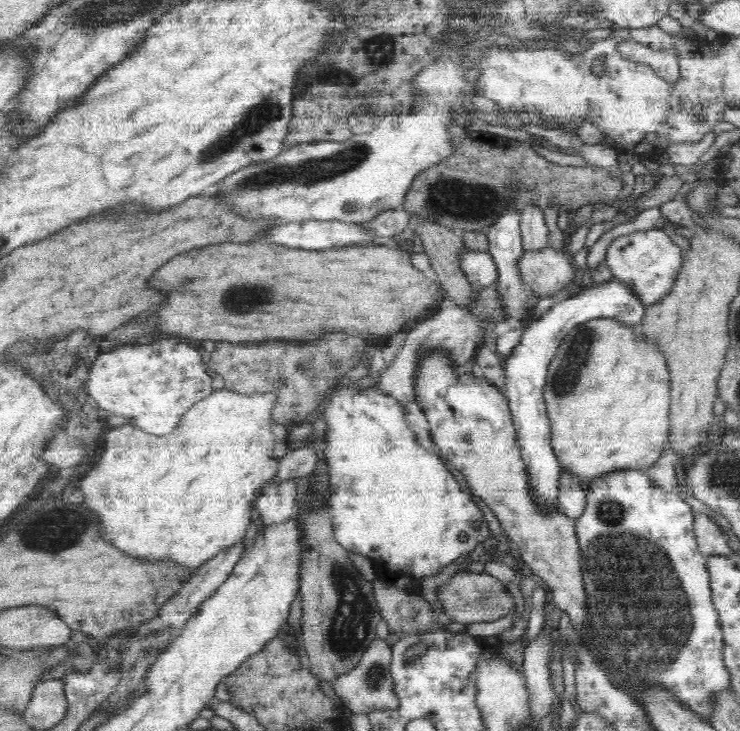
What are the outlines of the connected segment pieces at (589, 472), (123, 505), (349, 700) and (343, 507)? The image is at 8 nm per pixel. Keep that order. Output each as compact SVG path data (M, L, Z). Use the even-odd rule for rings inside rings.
M594 319L574 327L559 344L556 354L552 357L546 370L544 386L542 386L542 399L548 423L550 423L550 439L553 454L560 463L561 476L573 478L582 490L589 492L589 488L598 480L606 480L608 476L622 474L624 472L642 472L651 468L668 451L666 432L668 432L668 373L664 365L664 357L660 351L656 351L652 345L639 340L638 332L610 319Z
M218 388L213 390L208 396L192 404L188 412L184 414L178 426L171 433L156 436L146 432L143 428L138 428L135 424L124 423L113 429L108 428L105 432L106 442L100 461L94 465L90 472L83 475L79 481L78 488L85 494L86 503L90 508L94 508L102 520L104 520L104 534L124 552L132 556L144 556L144 558L174 558L180 564L186 566L203 565L209 558L212 558L220 549L238 542L248 526L252 524L252 509L258 502L261 488L266 483L274 481L280 472L280 460L289 453L288 451L288 431L290 427L285 422L275 419L273 410L279 397L278 390L266 390L266 392L236 392L231 388Z
M376 637L360 659L358 666L335 682L335 693L343 704L355 714L370 714L378 711L391 711L399 708L400 697L395 689L395 680L390 672L392 660L391 647L385 638Z
M347 384L338 391L332 390L328 395L325 395L322 401L324 400L326 400L327 407L323 416L325 416L327 428L329 428L327 432L328 448L326 448L326 455L328 455L328 465L330 465L330 485L332 486L328 510L333 519L333 536L336 542L340 543L340 546L349 553L362 554L362 556L366 556L366 558L371 560L376 573L374 582L378 581L384 583L387 588L397 588L417 595L424 578L438 575L446 566L450 566L452 562L456 562L462 556L470 554L478 544L484 544L486 540L493 536L483 512L472 501L471 493L468 491L468 494L464 494L460 482L446 470L446 464L442 464L442 460L438 456L430 456L426 450L422 450L416 444L412 432L406 428L406 417L402 415L402 411L400 411L400 407L396 405L394 399L380 395L380 393L372 391L372 389L366 389L365 391L353 390Z

